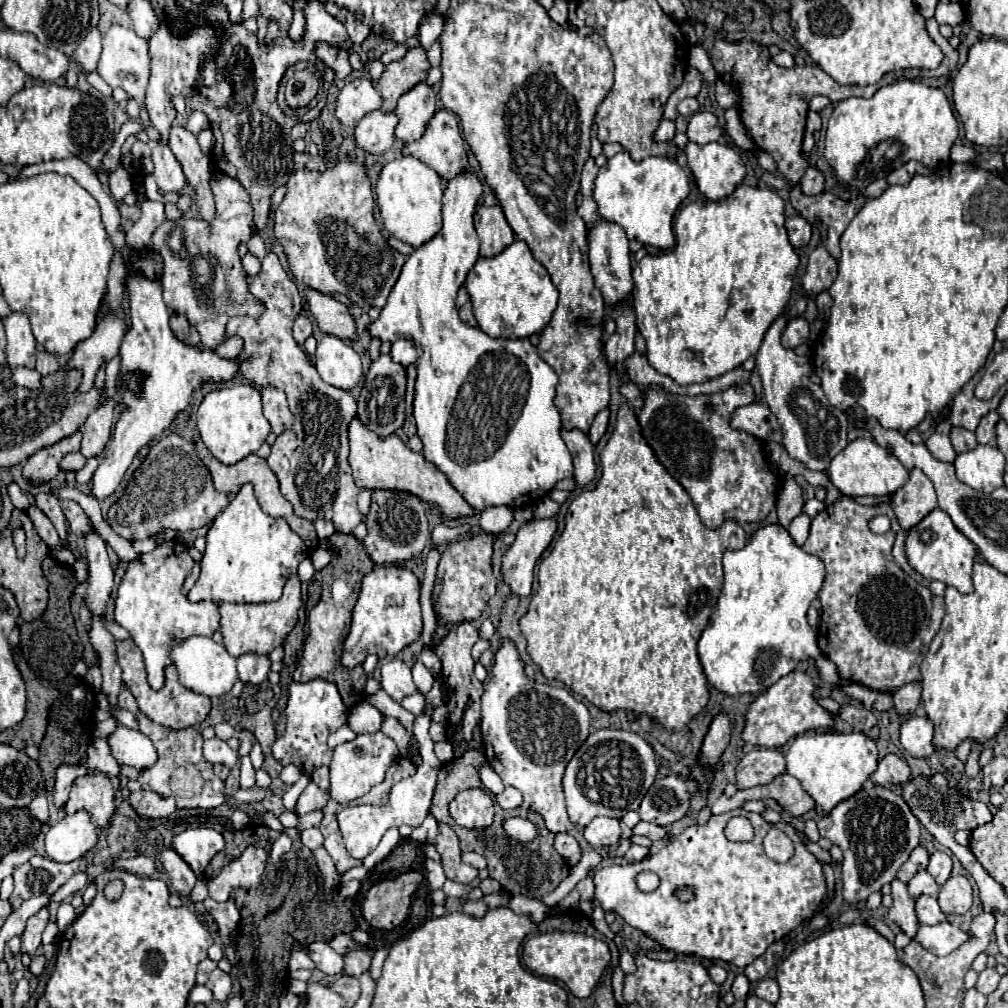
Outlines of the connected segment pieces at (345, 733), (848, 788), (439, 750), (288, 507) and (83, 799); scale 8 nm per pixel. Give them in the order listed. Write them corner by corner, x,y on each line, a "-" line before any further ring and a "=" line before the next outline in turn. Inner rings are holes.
342,726
340,730
336,730
336,732
330,734
328,746
330,746
330,748
336,748
338,744
344,744
344,742
348,742
348,740
352,740
352,738
356,738
356,734
354,734
348,726
=
810,732
800,734
786,752
786,772
796,776
804,790
816,800
820,814
828,814
832,806
856,794
878,766
878,748
872,738
862,732
=
448,740
436,742
434,744
434,752
436,752
436,756
438,756
440,762
450,762
454,758
454,748
452,748
452,744
=
196,440
196,452
198,452
198,456
202,458
204,466
210,470
214,488
216,488
218,492
224,492
224,494
228,494
228,496
234,496
234,494
240,490
242,484
246,484
246,482
254,484
256,498
258,498
260,506
264,508
264,512
270,514
270,516
274,516
274,518
276,518
276,516
284,518
284,520
290,524
290,528
304,540
304,544
306,544
308,548
318,548
318,538
316,538
314,524
308,522
308,520
304,520
304,518
298,518
298,516
294,514
292,504
282,498
280,488
278,488
278,478
276,478
276,474
268,468
268,464
266,464
264,458
260,458
260,456
256,456
256,454
250,454
250,456
246,456
244,460
240,460
240,462
236,462
236,464
232,464
232,466
226,466
226,464
222,464
222,462
218,462
218,460
206,450
206,446
202,444
202,440
=
92,772
74,780
64,810
66,814
74,814
82,808
92,814
96,826
104,828
110,824
114,814
114,788
106,774

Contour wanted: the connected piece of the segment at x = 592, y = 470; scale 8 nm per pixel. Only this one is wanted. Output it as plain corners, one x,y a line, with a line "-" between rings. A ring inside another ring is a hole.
562,428
560,434
562,434
562,440
566,442
570,454
574,456
574,480
578,486
586,486
596,474
594,446
588,440
588,436
578,428
574,428
574,430

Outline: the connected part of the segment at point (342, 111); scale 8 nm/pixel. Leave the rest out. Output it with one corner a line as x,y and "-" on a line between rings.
364,76
364,78
344,84
344,88
338,94
334,114
342,126
354,128
362,116
378,110
380,102
382,102
382,98
376,92
372,80

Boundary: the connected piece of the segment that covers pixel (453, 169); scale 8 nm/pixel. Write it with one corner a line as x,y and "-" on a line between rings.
438,110
428,122
424,136
412,144
404,144
402,154
418,158
444,180
468,168
458,118
448,110

